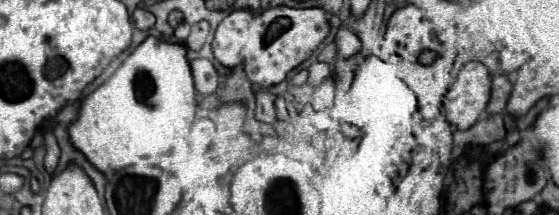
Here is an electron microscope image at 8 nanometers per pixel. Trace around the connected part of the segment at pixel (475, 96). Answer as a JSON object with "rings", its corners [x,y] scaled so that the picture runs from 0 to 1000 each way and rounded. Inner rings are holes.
{"rings":[[[837,288],[819,335],[809,409],[794,447],[794,540],[819,595],[837,605],[869,512],[877,456],[877,335],[859,288]]]}

